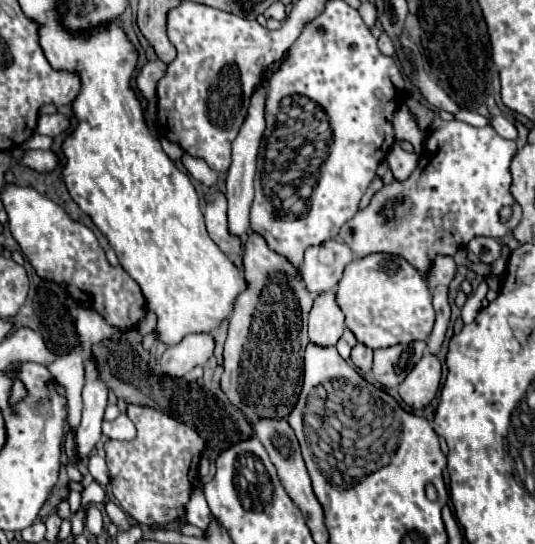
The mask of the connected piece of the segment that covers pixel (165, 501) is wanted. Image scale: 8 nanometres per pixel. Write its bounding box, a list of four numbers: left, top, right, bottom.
[104,404,204,526]

